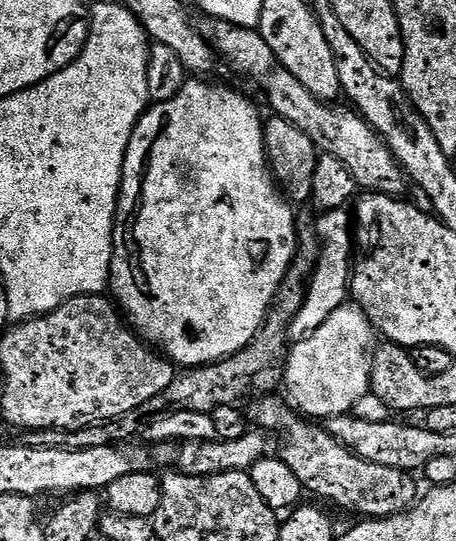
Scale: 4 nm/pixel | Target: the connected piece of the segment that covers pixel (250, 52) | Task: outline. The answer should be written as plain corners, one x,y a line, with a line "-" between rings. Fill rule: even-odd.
216,17
200,20
198,27
222,60
224,57
237,72
256,81
267,92
267,101
275,108
273,110
278,116
300,128
313,141
319,153
337,155
337,159
349,167
356,186
363,193
380,193
400,199
408,196
409,174
399,164
383,136
350,104
317,99
297,79
297,75
289,75
287,68
279,63
273,47
265,43
258,29
237,27

